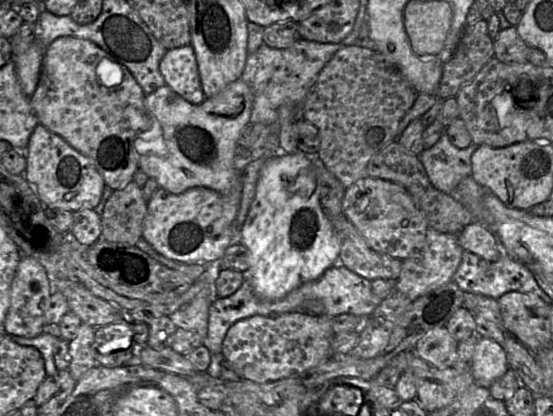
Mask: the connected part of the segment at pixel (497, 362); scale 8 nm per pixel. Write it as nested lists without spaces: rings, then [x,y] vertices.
[[[479,337],[473,356],[471,373],[477,383],[490,385],[509,368],[506,353],[497,342]]]

